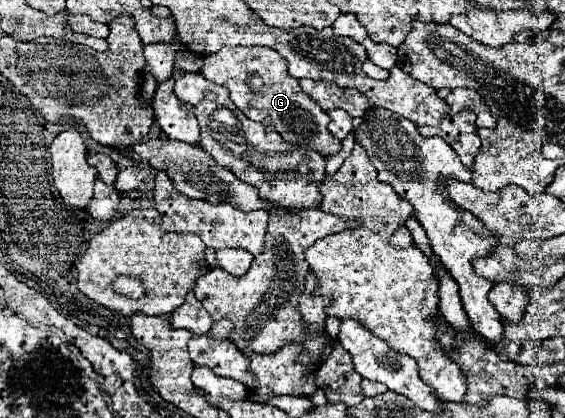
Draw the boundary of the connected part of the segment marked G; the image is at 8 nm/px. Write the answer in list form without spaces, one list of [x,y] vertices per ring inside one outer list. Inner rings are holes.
[[[236,46],[236,48],[222,48],[216,54],[208,54],[204,58],[202,74],[230,90],[230,100],[242,110],[250,120],[262,122],[266,126],[274,126],[284,140],[290,140],[296,146],[312,148],[322,156],[332,156],[340,152],[340,142],[334,140],[328,132],[328,114],[300,90],[296,78],[288,74],[288,64],[284,62],[278,52],[264,46]],[[250,76],[260,76],[264,86],[260,92],[250,88]]]

